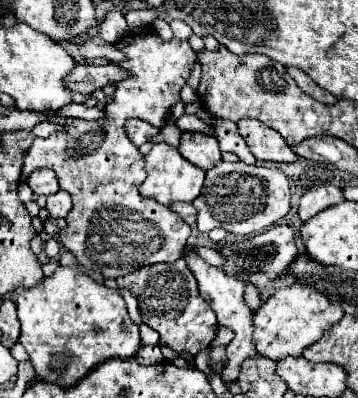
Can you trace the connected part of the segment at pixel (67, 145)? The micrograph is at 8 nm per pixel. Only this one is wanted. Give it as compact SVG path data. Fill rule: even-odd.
M141 31L127 35L123 41L115 43L119 49L125 51L127 59L119 63L123 69L131 73L129 79L115 85L113 101L105 105L105 117L99 121L85 121L85 119L61 119L59 123L65 125L67 133L57 133L47 139L33 139L33 145L23 155L23 175L27 177L39 167L47 167L57 173L61 189L69 191L73 197L73 209L67 215L67 229L59 231L61 245L71 251L77 261L105 279L117 279L131 271L137 271L139 267L153 265L153 263L171 263L181 257L183 247L187 245L187 239L191 235L191 227L169 207L159 205L155 199L139 195L139 185L145 180L145 155L139 153L139 147L133 145L133 141L127 137L127 131L123 129L123 123L129 119L142 119L151 125L162 128L167 121L169 107L179 99L181 87L187 83L193 63L197 61L197 55L189 47L187 41L163 41L157 33Z

